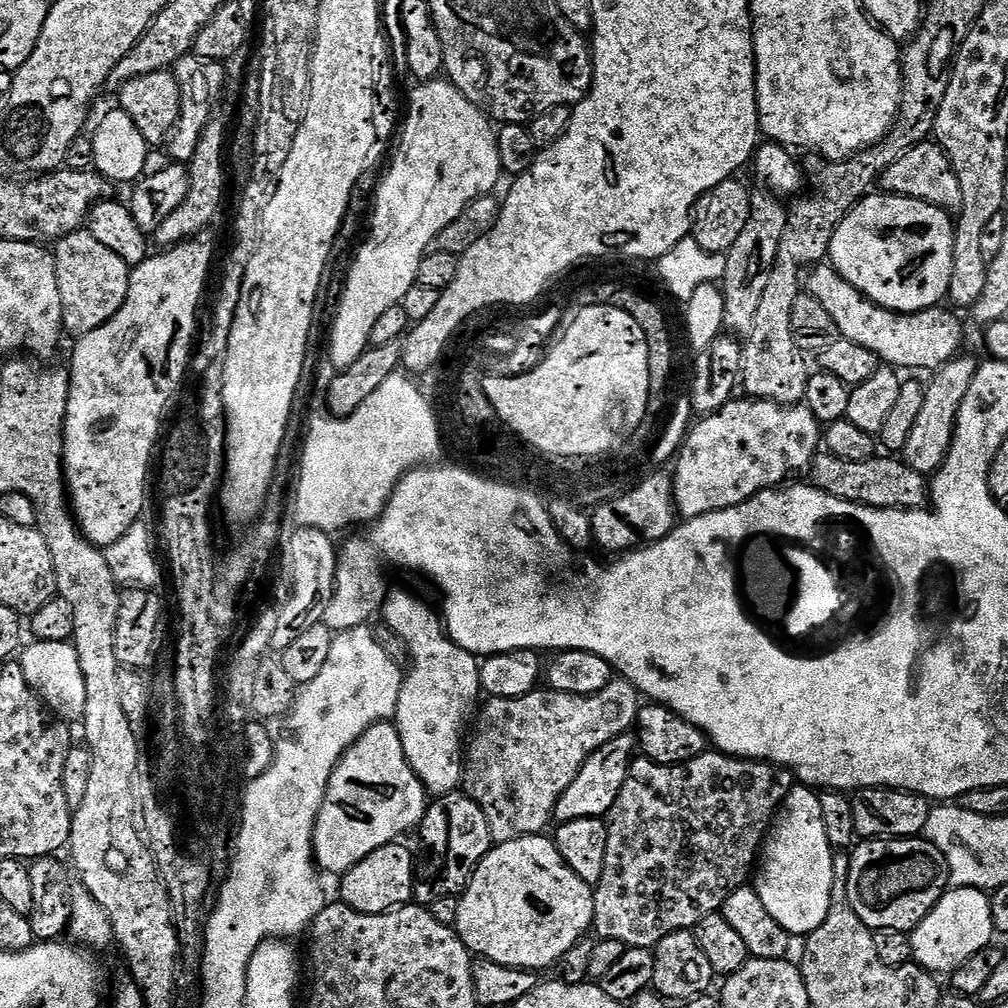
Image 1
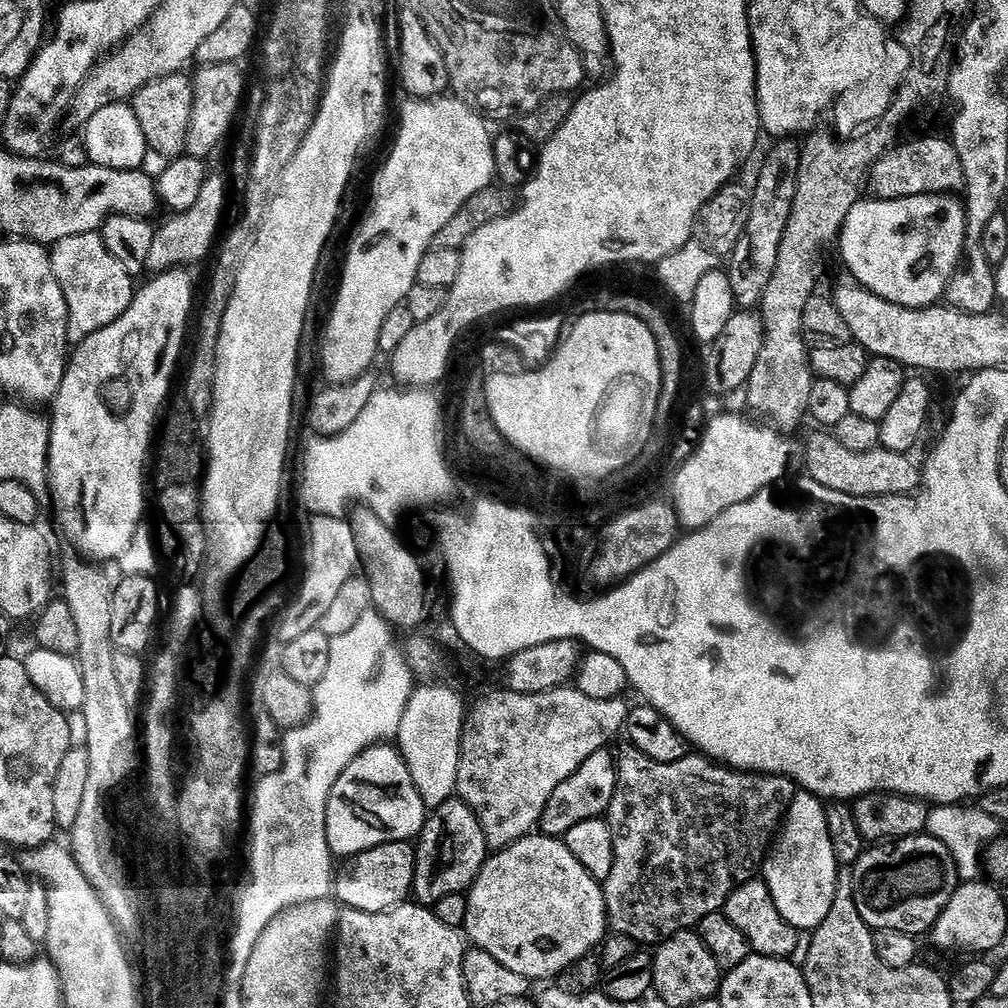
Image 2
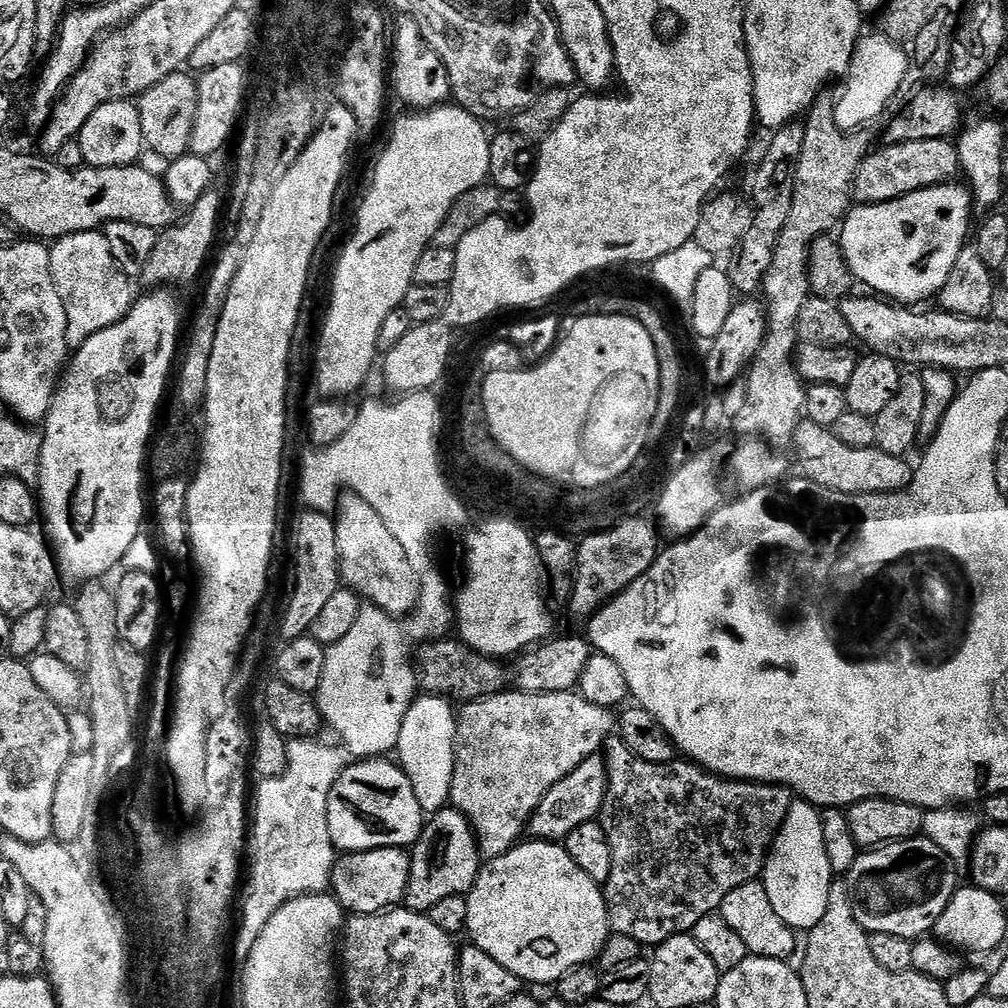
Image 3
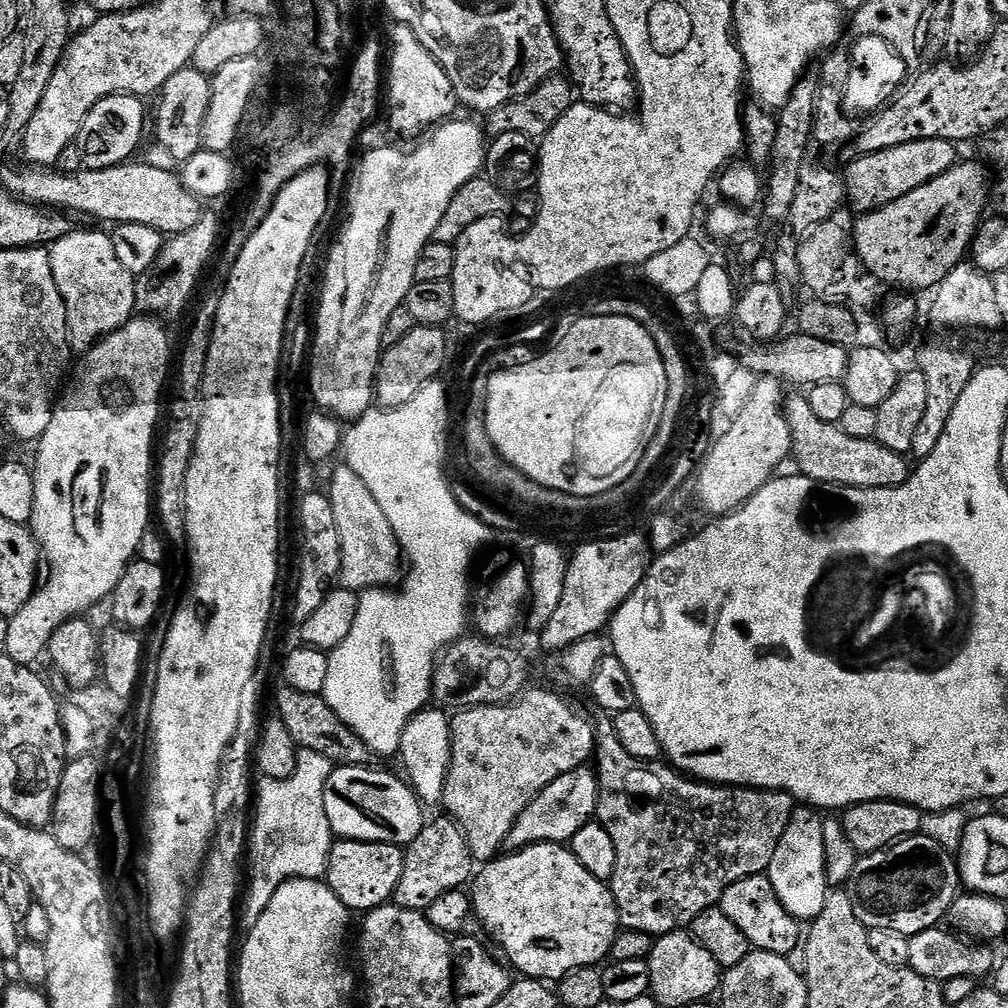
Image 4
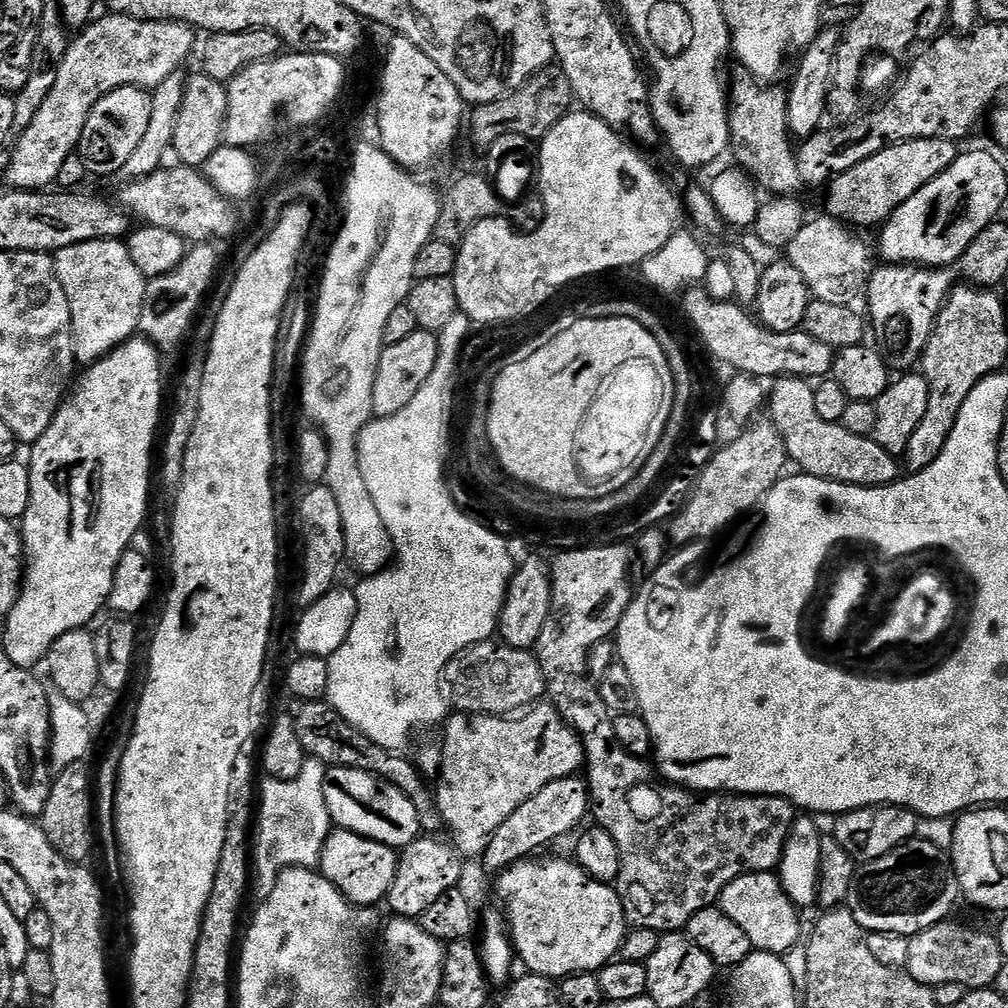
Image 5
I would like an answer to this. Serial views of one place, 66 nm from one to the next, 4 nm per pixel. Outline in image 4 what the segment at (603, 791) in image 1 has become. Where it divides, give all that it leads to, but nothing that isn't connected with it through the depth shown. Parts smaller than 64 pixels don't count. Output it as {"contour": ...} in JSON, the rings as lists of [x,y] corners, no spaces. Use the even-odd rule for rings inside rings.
{"contour":[[[591,767],[575,768],[570,774],[562,774],[562,778],[554,778],[522,814],[518,814],[518,822],[510,830],[506,841],[512,850],[528,848],[532,844],[564,844],[571,842],[574,834],[582,830],[582,826],[593,823],[596,814],[596,799],[600,793],[600,785],[596,782],[596,773]]]}

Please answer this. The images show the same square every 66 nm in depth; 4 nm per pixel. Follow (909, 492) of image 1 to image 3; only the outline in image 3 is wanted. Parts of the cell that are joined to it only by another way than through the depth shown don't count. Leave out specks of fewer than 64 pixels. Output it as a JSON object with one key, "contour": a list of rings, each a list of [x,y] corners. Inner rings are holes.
{"contour":[[[806,418],[796,428],[794,445],[800,468],[813,481],[815,487],[838,490],[842,494],[878,494],[879,492],[903,492],[912,483],[913,465],[902,456],[886,454],[882,449],[855,448],[838,442],[831,428],[823,428]]]}

